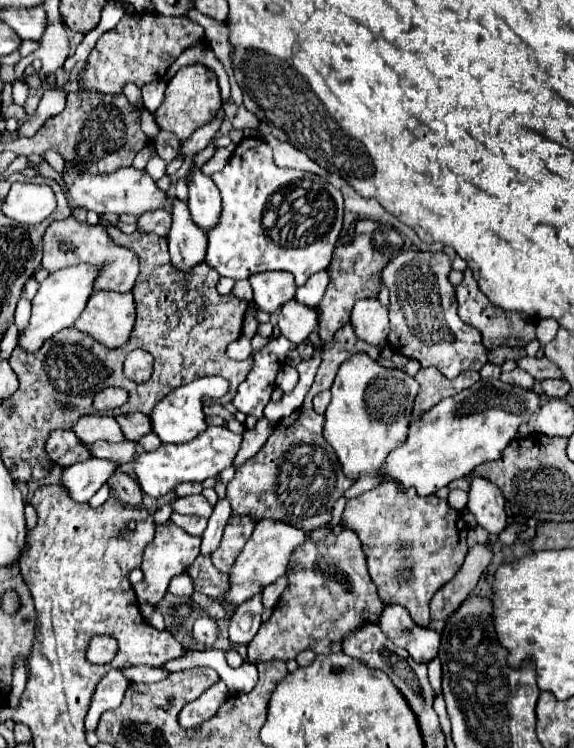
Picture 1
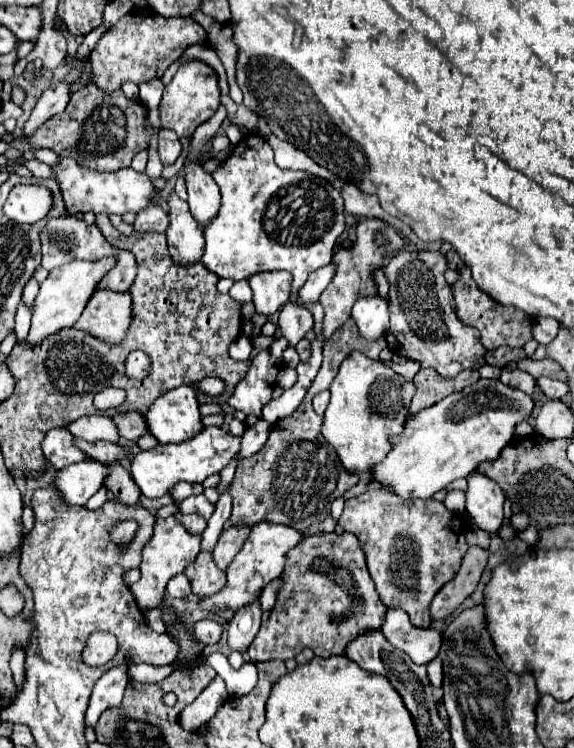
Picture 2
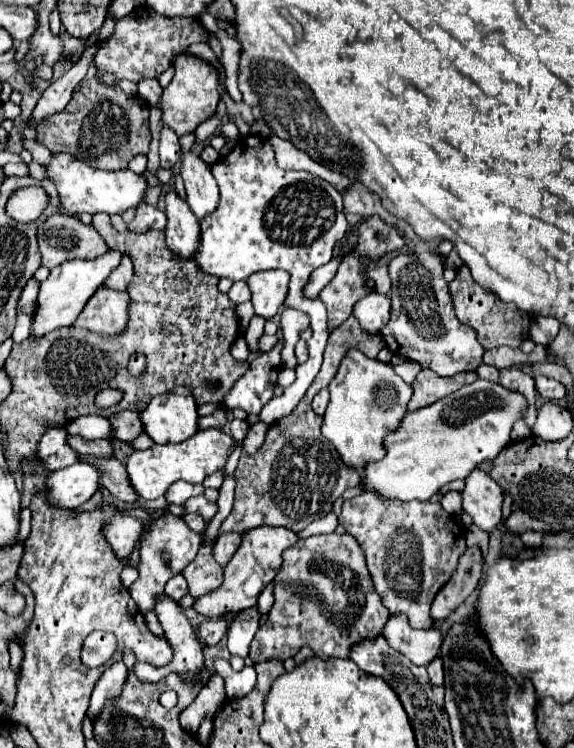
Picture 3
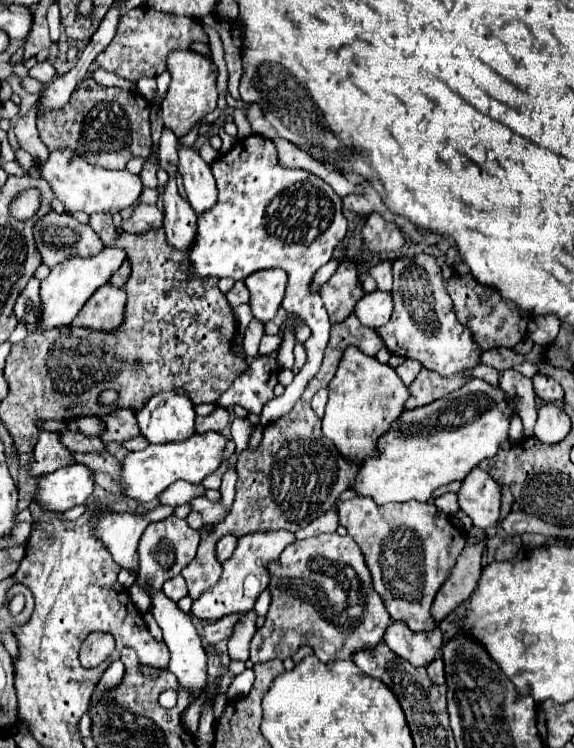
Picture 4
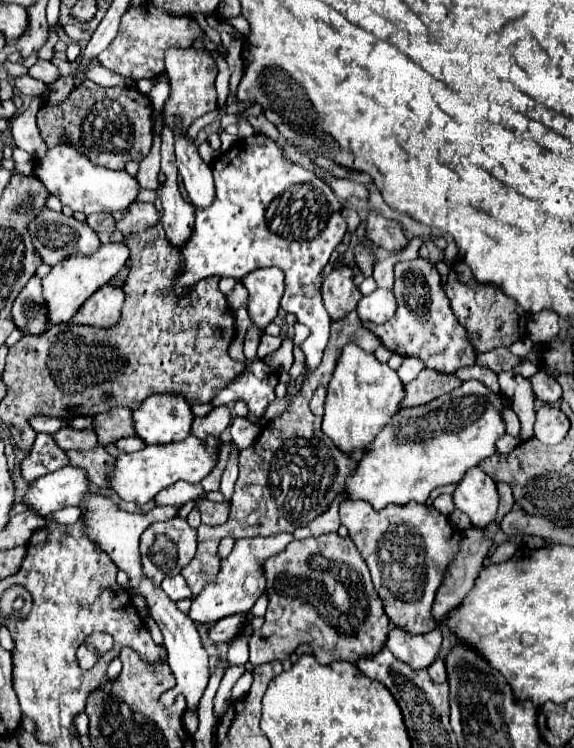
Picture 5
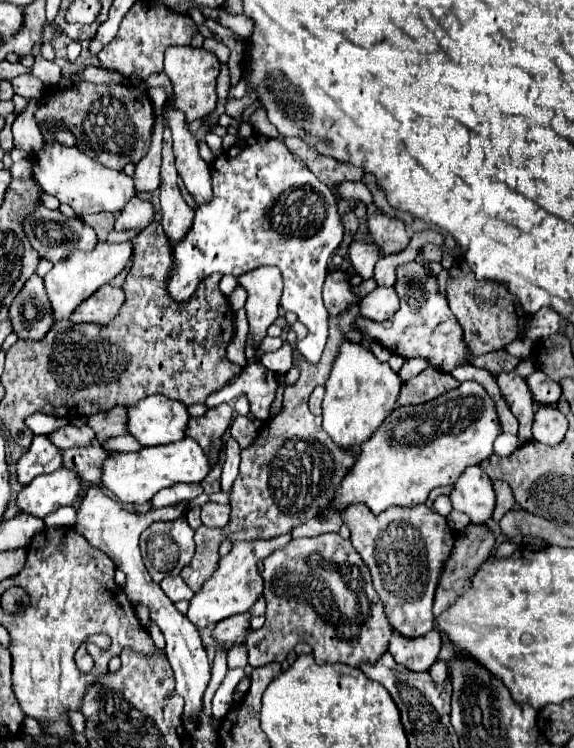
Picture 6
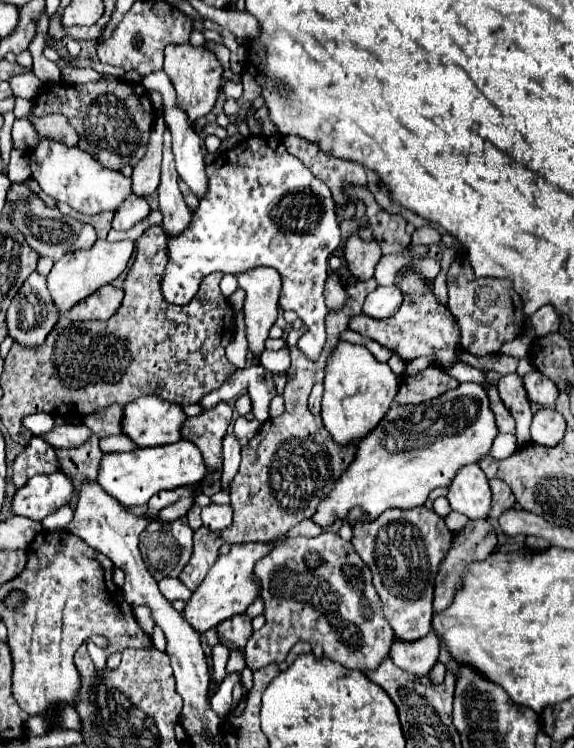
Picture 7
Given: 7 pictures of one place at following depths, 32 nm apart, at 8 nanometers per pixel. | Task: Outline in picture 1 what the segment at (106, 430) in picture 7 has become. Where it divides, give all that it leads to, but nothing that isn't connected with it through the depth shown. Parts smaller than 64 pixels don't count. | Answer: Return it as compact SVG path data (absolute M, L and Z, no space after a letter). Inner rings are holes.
M140 412L116 416L116 422L120 424L122 434L124 434L126 440L138 442L144 434L150 432L150 428L148 428L148 416L146 414L140 414Z

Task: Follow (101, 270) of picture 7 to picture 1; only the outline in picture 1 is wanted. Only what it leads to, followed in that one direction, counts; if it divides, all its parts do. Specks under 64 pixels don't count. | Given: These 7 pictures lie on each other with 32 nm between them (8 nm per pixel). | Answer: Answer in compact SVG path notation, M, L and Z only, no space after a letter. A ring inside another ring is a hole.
M72 264L68 268L60 268L60 270L52 272L40 284L38 294L32 300L30 326L18 338L18 346L22 346L26 352L36 352L44 344L44 340L48 340L50 336L54 336L62 328L74 326L74 322L82 314L82 310L84 310L84 306L92 294L92 286L94 286L94 280L98 278L98 274L100 274L98 268L92 264Z

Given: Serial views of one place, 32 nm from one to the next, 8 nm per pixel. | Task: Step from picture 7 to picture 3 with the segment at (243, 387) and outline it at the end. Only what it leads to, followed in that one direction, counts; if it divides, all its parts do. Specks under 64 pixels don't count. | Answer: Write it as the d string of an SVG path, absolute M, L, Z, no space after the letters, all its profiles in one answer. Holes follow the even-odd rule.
M282 340L278 346L266 354L258 354L252 362L250 368L246 370L240 380L234 382L230 392L224 396L222 404L226 408L242 408L248 414L260 414L262 406L274 396L272 390L276 386L276 376L280 370L280 348Z

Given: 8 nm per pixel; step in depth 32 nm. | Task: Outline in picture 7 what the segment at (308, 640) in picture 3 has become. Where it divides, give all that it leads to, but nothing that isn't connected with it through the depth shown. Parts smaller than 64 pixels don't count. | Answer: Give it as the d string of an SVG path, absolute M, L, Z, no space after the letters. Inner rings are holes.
M332 532L322 534L320 550L324 554L316 554L316 538L304 538L304 536L286 538L282 544L274 546L260 562L256 562L254 572L262 582L260 598L264 600L266 624L262 630L252 634L252 638L244 648L248 668L258 670L268 664L284 662L290 648L300 640L310 642L318 658L326 656L346 668L356 668L360 672L368 672L372 668L376 670L378 664L384 660L384 656L388 658L390 646L394 642L394 632L390 624L384 620L380 598L372 586L370 568L356 554L354 546L342 540L338 534Z

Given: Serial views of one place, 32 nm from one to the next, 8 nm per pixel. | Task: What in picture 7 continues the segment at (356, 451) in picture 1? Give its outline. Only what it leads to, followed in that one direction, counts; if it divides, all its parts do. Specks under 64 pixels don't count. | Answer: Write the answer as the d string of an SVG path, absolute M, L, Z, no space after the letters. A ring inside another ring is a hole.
M338 342L328 356L326 376L324 376L324 400L322 400L322 420L326 430L338 444L348 444L360 440L364 432L372 430L380 418L386 416L396 392L400 378L390 370L388 364L378 362L368 348Z

